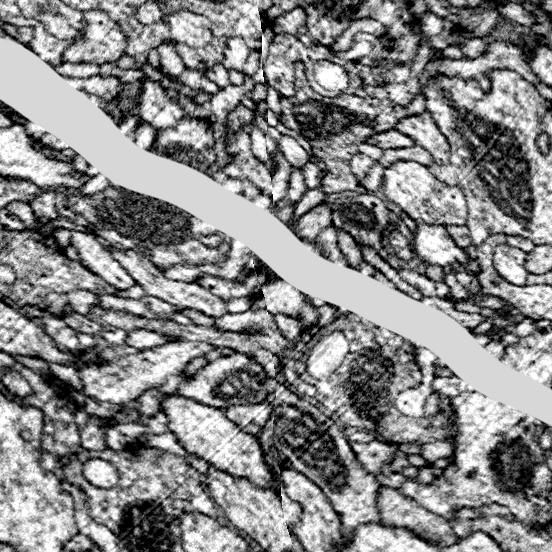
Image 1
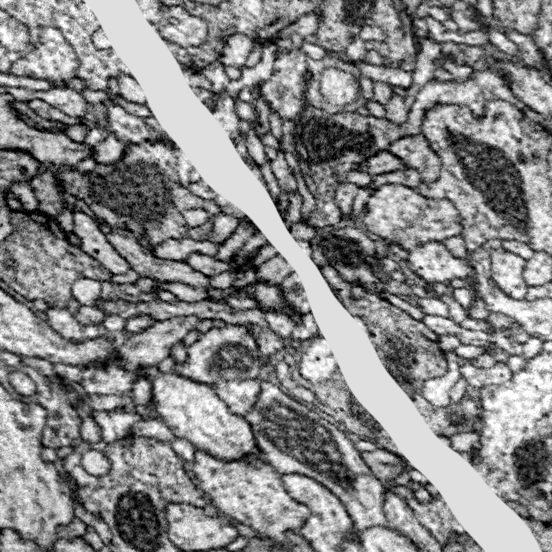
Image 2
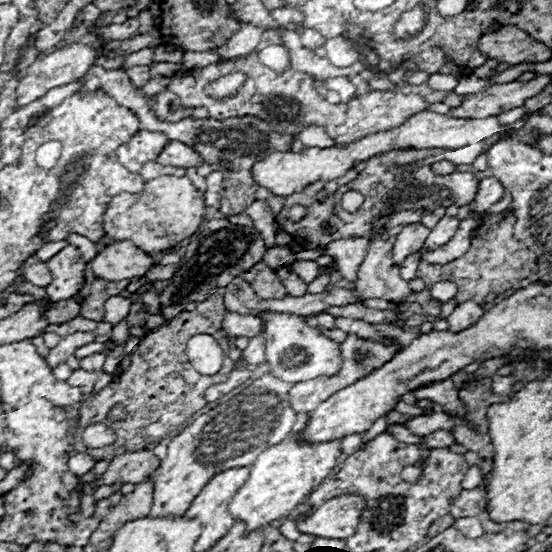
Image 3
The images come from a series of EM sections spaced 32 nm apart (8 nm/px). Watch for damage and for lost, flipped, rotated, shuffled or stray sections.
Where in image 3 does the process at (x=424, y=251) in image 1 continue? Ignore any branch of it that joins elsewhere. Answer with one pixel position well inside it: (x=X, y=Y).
(x=123, y=261)

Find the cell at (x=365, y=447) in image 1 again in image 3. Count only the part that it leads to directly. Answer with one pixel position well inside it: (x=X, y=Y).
(x=129, y=468)

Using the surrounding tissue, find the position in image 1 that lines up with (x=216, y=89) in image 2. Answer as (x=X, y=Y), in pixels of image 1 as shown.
(x=219, y=93)

